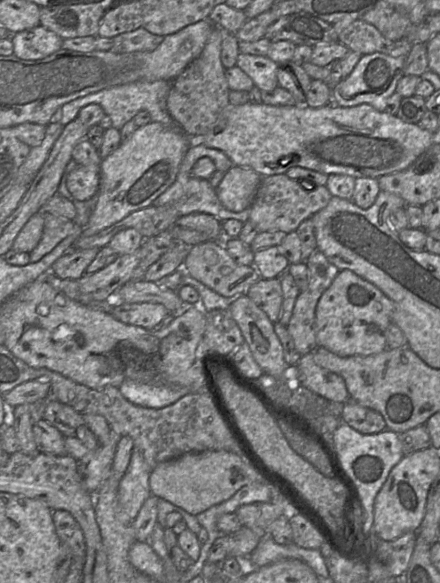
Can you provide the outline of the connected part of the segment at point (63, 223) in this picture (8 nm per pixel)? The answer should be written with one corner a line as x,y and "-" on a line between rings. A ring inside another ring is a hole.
43,212
44,227
38,245
29,253
30,262
35,263
51,252
63,239
72,233
81,231
73,220

